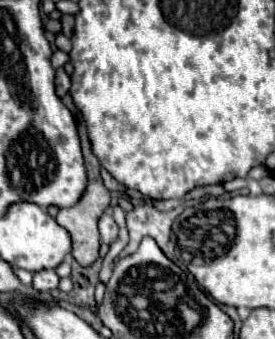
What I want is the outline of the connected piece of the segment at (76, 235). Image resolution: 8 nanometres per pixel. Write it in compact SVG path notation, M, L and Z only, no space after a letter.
M65 95L61 101L63 101L65 107L69 107L69 111L73 113L75 123L77 123L77 129L79 129L79 139L81 139L81 149L83 149L85 169L87 169L87 187L85 187L85 195L81 195L81 199L79 199L73 207L63 207L63 209L59 209L59 213L57 213L55 219L57 219L57 223L59 223L61 227L65 227L65 229L69 231L69 235L71 235L71 247L73 247L71 253L73 253L73 257L75 257L81 265L91 265L91 263L99 257L99 243L101 243L101 239L99 239L97 219L99 219L99 217L107 211L107 207L109 207L109 191L107 191L107 187L105 187L103 181L101 181L101 175L99 175L101 165L99 165L97 157L91 153L89 139L87 139L87 129L85 129L85 123L83 123L83 119L81 119L79 109L75 107L71 95Z

